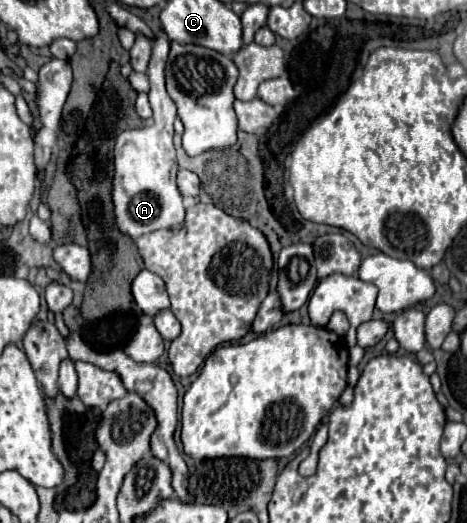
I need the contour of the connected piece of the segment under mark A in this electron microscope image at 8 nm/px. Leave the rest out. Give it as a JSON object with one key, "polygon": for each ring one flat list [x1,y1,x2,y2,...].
{"polygon":[[157,34,153,42,153,56,149,62,149,102,153,108,155,124,151,128,135,128,125,130,117,136,114,146,113,212,115,226,121,234,137,240,143,234,161,230,161,228,177,228,185,220,185,208,181,194,175,184,177,160,173,146,173,120,177,116,173,100,165,90,165,62,169,54,169,40,165,34]]}

